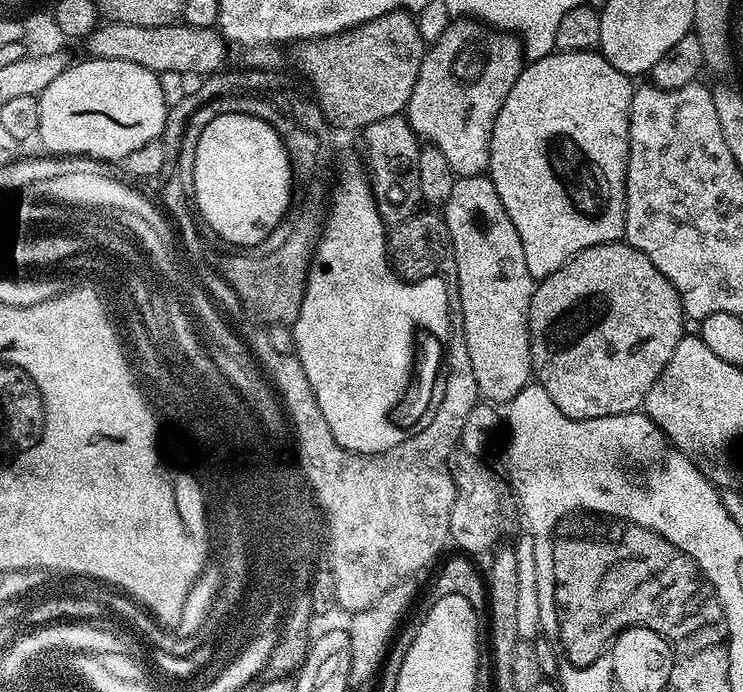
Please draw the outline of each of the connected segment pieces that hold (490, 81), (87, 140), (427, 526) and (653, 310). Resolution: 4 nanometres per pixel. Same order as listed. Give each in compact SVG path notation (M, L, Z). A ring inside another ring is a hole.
M456 18L448 23L452 24L445 26L436 45L425 51L422 70L418 70L418 82L414 82L406 115L421 141L431 142L442 150L457 177L482 176L487 173L490 162L490 142L498 110L502 110L502 102L506 102L510 86L514 86L526 63L524 46L513 33L502 32L478 20Z
M84 58L81 64L76 64L76 62L69 63L68 68L62 74L58 74L58 78L54 78L50 82L50 86L44 88L38 99L40 101L40 130L38 140L39 143L44 143L43 151L45 153L55 154L57 157L92 157L94 160L105 162L114 162L112 160L123 161L125 156L132 154L134 150L138 150L139 147L151 142L151 140L160 140L163 137L164 123L168 120L168 111L170 111L170 105L163 98L160 77L157 73L146 70L134 62L118 62L117 60Z
M421 210L406 222L395 225L388 232L388 258L397 276L437 276L442 278L448 291L448 331L443 349L446 371L432 421L424 429L421 427L405 435L398 446L377 452L375 456L363 456L336 444L330 426L326 426L326 418L322 418L312 388L288 386L286 390L292 416L296 416L296 424L300 427L304 468L308 468L308 476L312 476L312 484L316 484L316 492L320 492L320 500L324 500L324 508L328 508L328 517L332 520L335 552L344 550L350 556L352 552L360 552L354 554L352 564L342 564L338 572L360 562L386 562L388 566L388 546L410 546L410 542L420 542L420 534L448 532L450 510L454 510L456 497L452 463L466 418L482 400L478 382L474 379L474 366L470 363L470 350L466 346L458 266L454 262L452 239L443 215L436 210Z
M627 242L590 246L574 258L570 258L561 268L554 270L554 274L539 281L532 289L532 301L528 307L528 337L532 351L532 374L535 383L541 384L546 394L550 394L550 402L554 402L554 406L558 406L558 410L562 410L566 418L589 420L590 418L627 416L635 413L643 405L646 394L650 386L654 386L658 374L666 370L666 362L670 362L670 357L678 347L678 342L686 334L684 324L686 325L686 317L678 290L674 290L666 274L662 274L662 270L658 270L658 266L654 266L654 262L650 262L650 258L642 254L642 250L630 246Z

